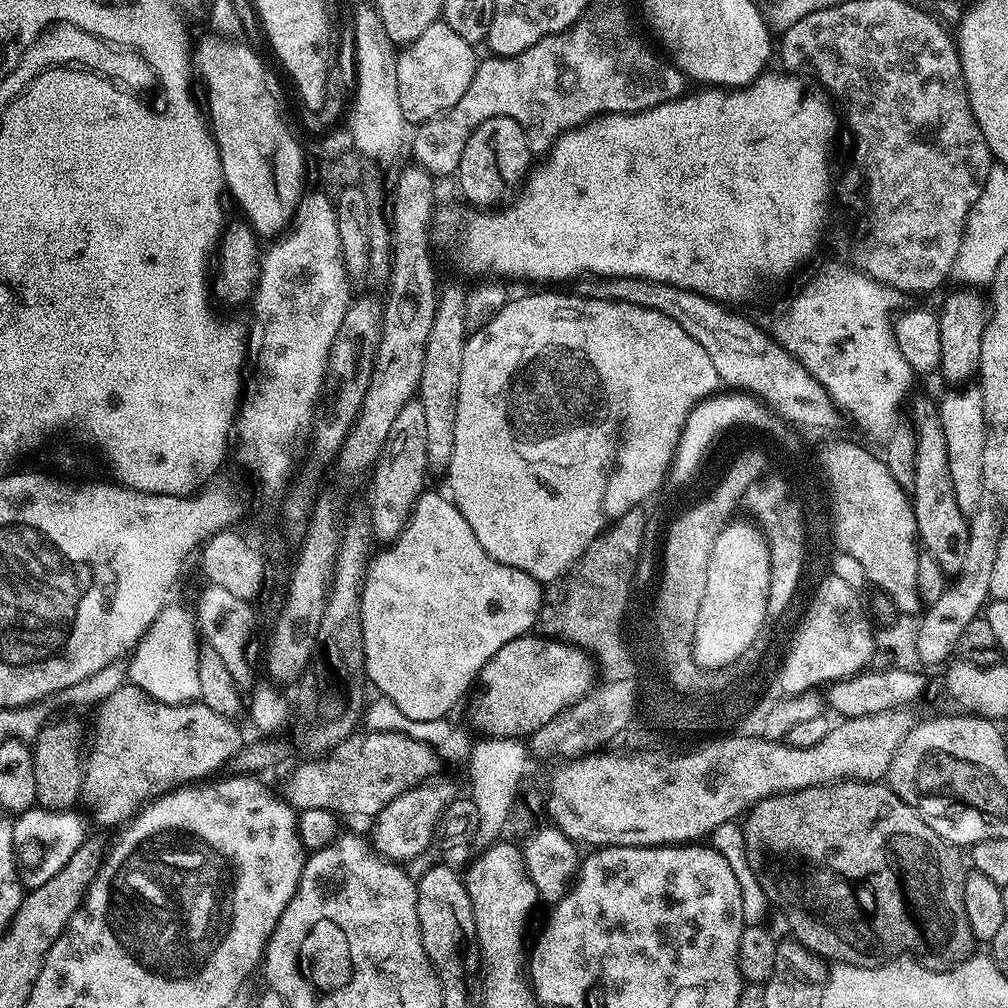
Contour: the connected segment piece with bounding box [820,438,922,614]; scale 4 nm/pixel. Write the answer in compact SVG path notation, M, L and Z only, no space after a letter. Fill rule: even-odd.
M851 439L836 440L828 444L820 452L820 464L824 476L832 476L832 485L836 491L836 536L835 547L845 552L860 563L864 571L865 581L869 585L877 584L883 595L892 599L892 605L897 613L921 611L922 605L917 594L918 558L921 549L918 547L916 534L916 519L912 509L909 493L901 489L901 481L893 482L896 472L888 476L885 468L880 468L880 463L872 460L870 454L860 454L860 448L852 445Z

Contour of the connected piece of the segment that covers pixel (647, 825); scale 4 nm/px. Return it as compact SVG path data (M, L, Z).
M892 711L886 713L866 714L862 717L850 716L841 719L839 723L832 727L826 734L826 738L822 738L822 742L818 742L814 746L806 746L805 748L789 748L787 743L780 740L759 740L756 737L740 737L737 740L728 738L727 743L720 740L712 740L702 747L698 752L688 752L685 756L673 754L668 759L652 759L649 755L644 754L638 757L608 757L601 755L597 760L588 760L587 763L576 764L575 767L565 769L561 767L558 774L554 776L553 781L556 784L556 800L553 801L553 811L551 821L555 827L560 829L562 834L566 834L568 839L577 845L592 844L588 846L630 846L631 848L654 848L657 846L683 846L689 842L699 841L701 838L707 837L718 826L722 826L722 822L727 820L736 820L743 817L752 805L758 803L759 800L765 800L767 796L776 796L779 792L797 792L798 790L806 790L807 788L818 788L826 784L835 784L846 780L858 780L861 782L880 782L888 775L888 767L892 761L892 756L896 753L896 747L904 740L910 727L910 720L904 717L903 711Z

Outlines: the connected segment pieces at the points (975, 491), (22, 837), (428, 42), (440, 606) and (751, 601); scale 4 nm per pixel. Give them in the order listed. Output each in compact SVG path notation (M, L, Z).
M958 390L954 396L939 401L940 421L946 434L946 454L950 462L950 482L954 482L954 498L965 510L975 509L982 492L982 446L984 445L984 411L979 391Z
M33 806L27 812L19 813L12 820L12 845L16 855L16 870L20 873L20 882L25 889L31 890L50 882L66 862L82 846L86 839L84 824L76 817L75 811L50 812L45 808Z
M437 22L426 26L426 30L397 55L398 97L405 125L419 126L441 116L466 94L466 86L470 86L476 73L476 52L477 49L468 44L466 38L454 34L448 24Z
M431 490L420 493L415 506L412 507L408 525L401 530L399 538L391 541L385 548L388 548L385 552L377 551L371 557L368 573L364 576L364 589L360 591L364 671L371 687L373 684L379 695L394 702L394 706L398 706L398 710L402 710L402 714L406 714L406 718L440 722L464 695L466 695L465 697L469 695L470 689L477 683L479 672L484 669L486 662L490 662L490 658L494 658L494 654L498 654L498 650L502 650L502 646L506 646L506 642L516 640L519 636L529 635L537 627L540 605L544 603L546 596L542 591L541 581L530 578L530 574L526 574L514 566L506 566L502 562L490 558L490 554L486 554L486 550L482 550L478 538L474 538L474 530L470 530L470 522L466 522L466 518L462 518L462 514L451 499L447 495L439 496L438 493L431 492Z
M730 523L718 534L716 545L710 550L706 588L690 628L697 639L697 660L702 664L723 664L736 656L752 640L761 612L767 609L770 558L762 532L751 527Z

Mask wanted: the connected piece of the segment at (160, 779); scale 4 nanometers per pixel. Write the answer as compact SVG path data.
M130 682L101 701L94 713L97 736L92 744L92 776L90 772L90 786L83 789L82 796L85 801L88 799L89 806L96 811L96 816L104 828L110 827L111 824L123 825L145 804L155 800L157 796L164 795L165 792L171 792L173 788L188 786L211 777L208 775L218 771L223 764L231 762L246 743L246 737L240 733L235 719L214 714L210 706L199 702L158 702Z

